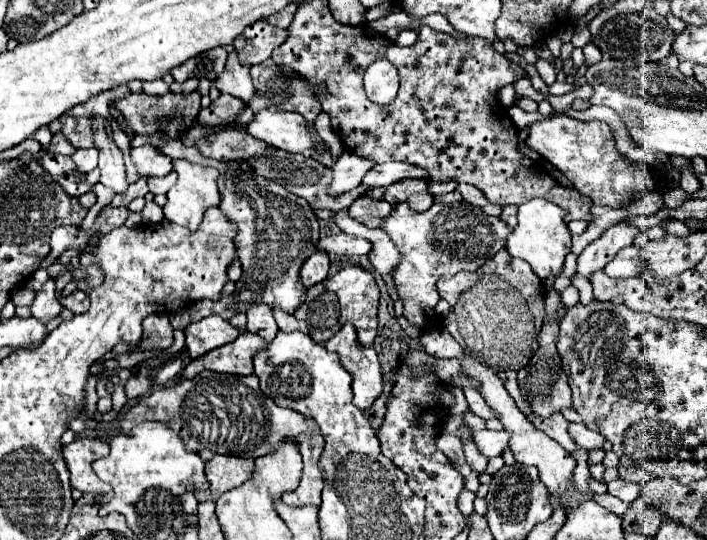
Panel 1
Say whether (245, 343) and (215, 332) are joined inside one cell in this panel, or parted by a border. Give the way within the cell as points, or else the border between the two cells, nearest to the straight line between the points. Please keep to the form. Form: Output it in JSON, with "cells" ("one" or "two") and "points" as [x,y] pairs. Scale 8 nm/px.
{"cells":"two","points":[[193,360],[206,355],[209,351],[217,349],[217,347],[232,343],[237,339],[240,332]]}

